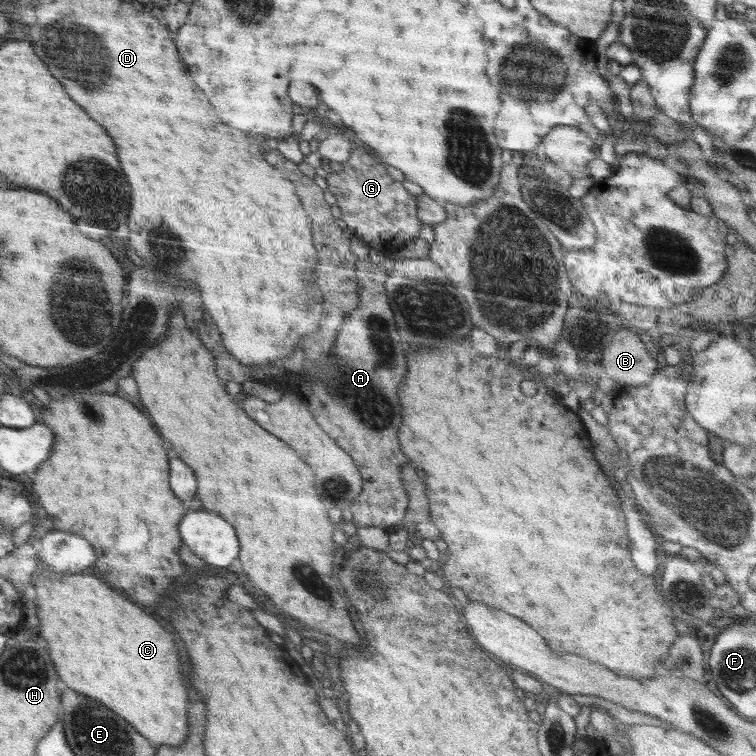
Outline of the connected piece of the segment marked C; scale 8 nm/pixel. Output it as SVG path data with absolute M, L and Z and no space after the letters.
M42 562L37 565L39 573L30 588L29 597L36 605L41 637L48 642L50 658L66 686L100 700L104 706L128 720L138 734L149 738L154 745L182 745L188 732L188 692L182 682L182 670L178 664L180 656L172 636L154 618L126 600L124 594L112 590L90 573L65 575L43 569Z

